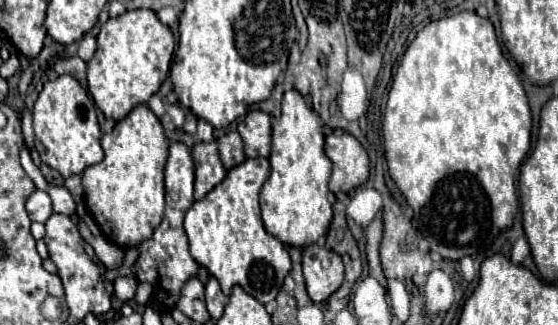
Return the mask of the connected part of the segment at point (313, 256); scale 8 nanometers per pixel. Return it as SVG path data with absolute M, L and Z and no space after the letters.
M313 243L303 249L303 277L313 303L323 303L335 293L343 283L343 275L341 257L323 243Z

